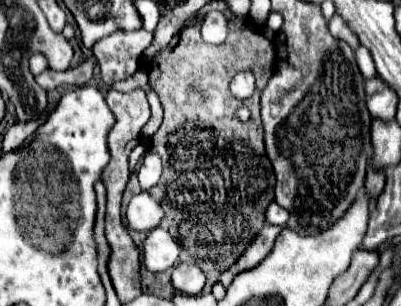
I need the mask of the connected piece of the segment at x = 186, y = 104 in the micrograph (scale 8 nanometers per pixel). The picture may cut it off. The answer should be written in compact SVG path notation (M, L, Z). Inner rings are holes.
M232 19L230 23L234 23L234 29L230 29L228 39L222 45L204 43L200 37L200 23L180 31L170 45L152 59L148 73L150 87L158 93L164 107L164 121L148 147L148 151L162 157L164 171L158 185L148 189L148 193L164 207L164 219L160 225L168 229L180 245L180 263L198 265L208 279L208 289L212 289L220 273L242 255L264 225L264 209L274 199L276 183L272 165L264 151L260 123L260 95L274 69L274 45L256 31L248 19ZM238 71L250 71L256 77L258 89L248 99L236 99L228 89L230 79ZM238 107L250 109L250 119L246 123L238 121Z

